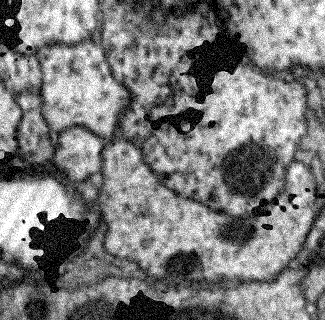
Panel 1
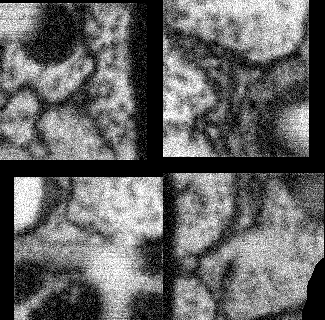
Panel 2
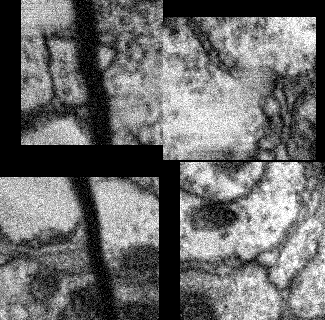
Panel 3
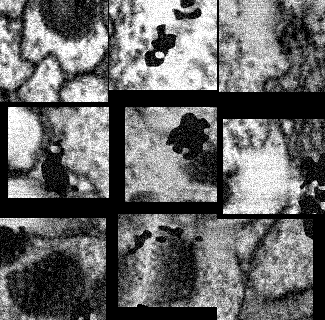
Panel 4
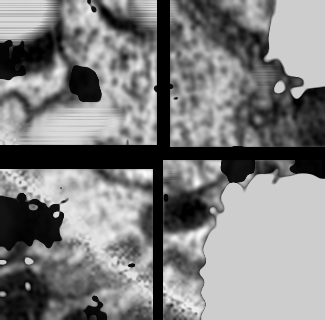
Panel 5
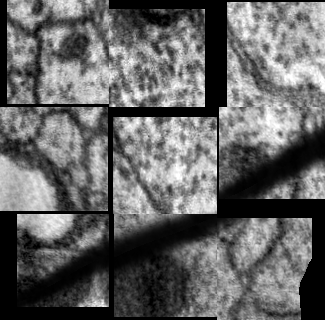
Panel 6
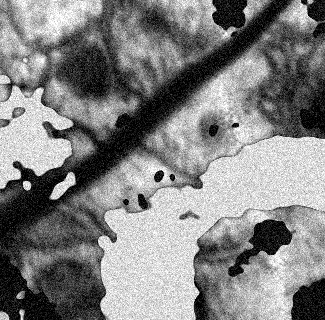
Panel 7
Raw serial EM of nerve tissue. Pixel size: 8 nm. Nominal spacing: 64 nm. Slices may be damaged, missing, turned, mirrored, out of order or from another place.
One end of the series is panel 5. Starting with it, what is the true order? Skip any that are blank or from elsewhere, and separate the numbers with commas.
5, 4, 2, 7, 3, 6, 1

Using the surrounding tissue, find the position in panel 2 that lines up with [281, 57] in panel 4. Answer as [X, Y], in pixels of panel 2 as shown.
[205, 88]

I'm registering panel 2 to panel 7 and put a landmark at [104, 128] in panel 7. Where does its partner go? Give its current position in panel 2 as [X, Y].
[53, 84]

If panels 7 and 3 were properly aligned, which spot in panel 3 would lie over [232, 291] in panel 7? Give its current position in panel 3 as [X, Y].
[237, 302]

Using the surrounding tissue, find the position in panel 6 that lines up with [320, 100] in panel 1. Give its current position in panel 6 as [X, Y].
[321, 114]

